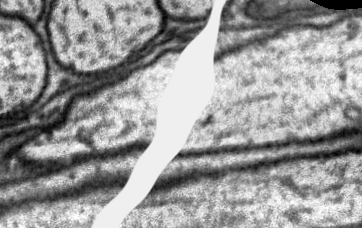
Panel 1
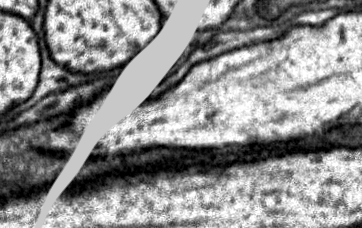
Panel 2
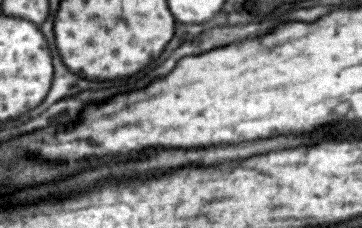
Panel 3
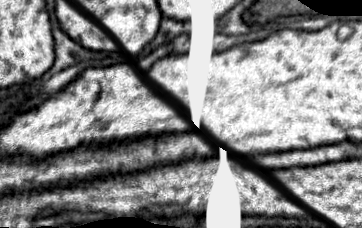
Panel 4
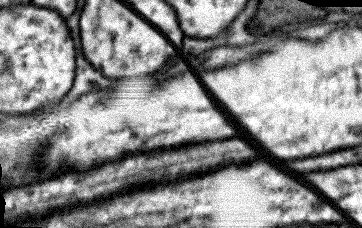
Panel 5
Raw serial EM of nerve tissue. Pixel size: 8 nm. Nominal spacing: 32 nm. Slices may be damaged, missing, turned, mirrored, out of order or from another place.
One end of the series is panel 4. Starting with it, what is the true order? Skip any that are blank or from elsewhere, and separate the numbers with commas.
4, 5, 1, 3, 2

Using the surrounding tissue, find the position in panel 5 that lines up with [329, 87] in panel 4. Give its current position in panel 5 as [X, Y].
[357, 86]

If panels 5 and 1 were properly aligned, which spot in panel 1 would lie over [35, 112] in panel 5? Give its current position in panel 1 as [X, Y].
[7, 115]

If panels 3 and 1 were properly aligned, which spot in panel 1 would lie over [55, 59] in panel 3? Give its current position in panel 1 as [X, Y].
[49, 57]

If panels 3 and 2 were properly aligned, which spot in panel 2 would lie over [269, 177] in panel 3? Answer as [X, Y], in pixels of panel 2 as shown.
[280, 183]

